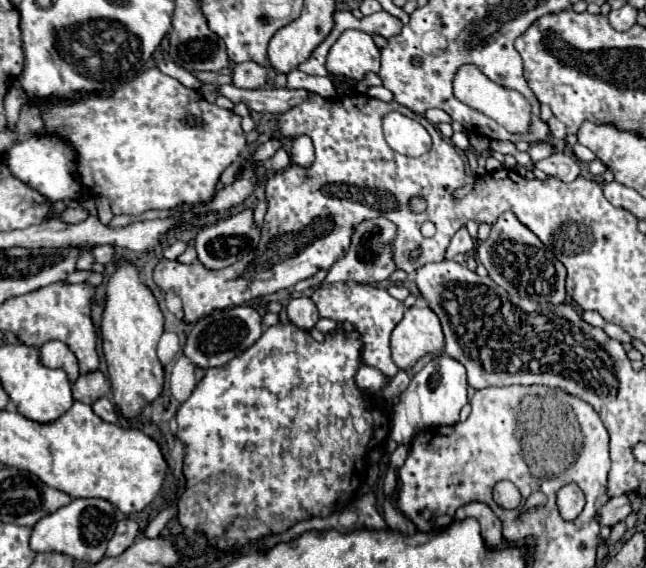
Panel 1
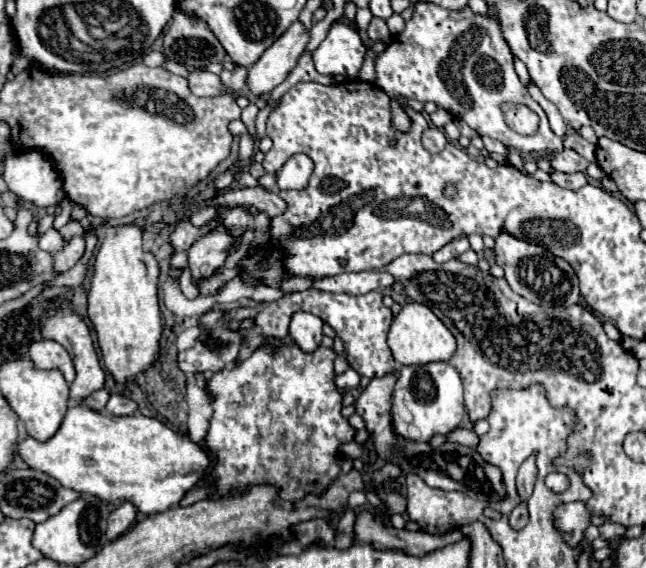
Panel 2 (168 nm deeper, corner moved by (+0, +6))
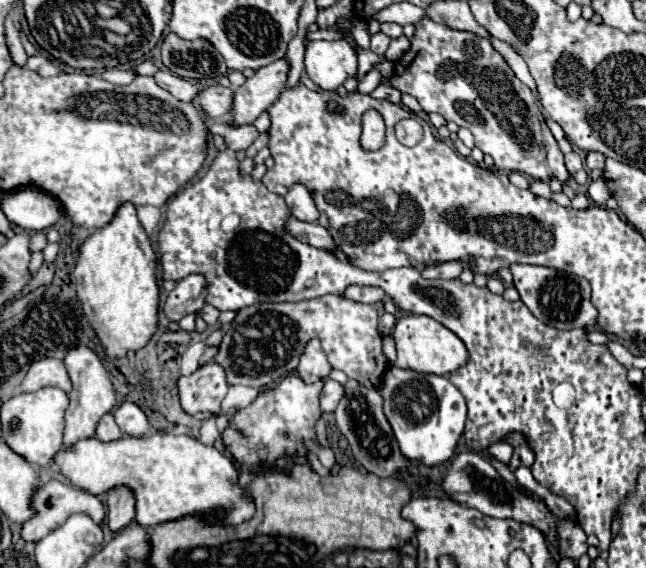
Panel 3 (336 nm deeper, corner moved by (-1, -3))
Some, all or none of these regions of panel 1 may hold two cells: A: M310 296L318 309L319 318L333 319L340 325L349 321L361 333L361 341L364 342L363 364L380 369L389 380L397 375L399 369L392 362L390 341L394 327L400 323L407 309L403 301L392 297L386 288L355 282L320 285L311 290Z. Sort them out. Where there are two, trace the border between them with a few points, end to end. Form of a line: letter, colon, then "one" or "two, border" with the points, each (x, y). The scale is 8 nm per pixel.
A: one

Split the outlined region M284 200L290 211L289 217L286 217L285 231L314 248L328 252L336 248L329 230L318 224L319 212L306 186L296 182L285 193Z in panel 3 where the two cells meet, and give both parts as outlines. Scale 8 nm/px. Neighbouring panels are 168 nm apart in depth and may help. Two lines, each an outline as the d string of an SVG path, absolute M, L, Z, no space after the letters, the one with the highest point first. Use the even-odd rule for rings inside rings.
M296 182L284 195L290 214L304 222L318 222L319 212L307 187Z
M290 214L289 217L286 217L285 231L299 242L304 242L314 248L328 252L336 248L329 230L319 225L318 222L304 222L294 214Z

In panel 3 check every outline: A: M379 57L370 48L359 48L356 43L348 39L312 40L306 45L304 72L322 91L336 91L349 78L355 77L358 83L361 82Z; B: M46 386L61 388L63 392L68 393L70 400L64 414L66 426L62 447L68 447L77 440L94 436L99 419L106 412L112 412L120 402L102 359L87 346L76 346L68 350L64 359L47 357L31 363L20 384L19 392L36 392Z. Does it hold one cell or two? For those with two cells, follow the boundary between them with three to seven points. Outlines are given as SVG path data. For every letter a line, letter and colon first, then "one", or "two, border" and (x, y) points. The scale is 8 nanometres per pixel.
A: two, border (353, 43), (358, 63), (354, 76)
B: two, border (64, 359), (63, 362), (71, 383), (71, 388), (68, 392)

